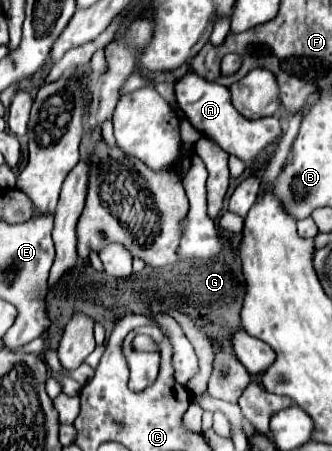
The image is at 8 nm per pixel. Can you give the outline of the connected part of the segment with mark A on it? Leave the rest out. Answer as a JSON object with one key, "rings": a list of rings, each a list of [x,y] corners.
{"rings":[[[196,73],[184,75],[176,83],[176,101],[184,111],[188,121],[206,137],[216,141],[228,155],[242,159],[244,163],[252,163],[264,149],[276,145],[282,137],[282,123],[278,117],[264,117],[258,121],[250,121],[242,117],[231,103],[231,94],[227,87],[208,81]]]}

